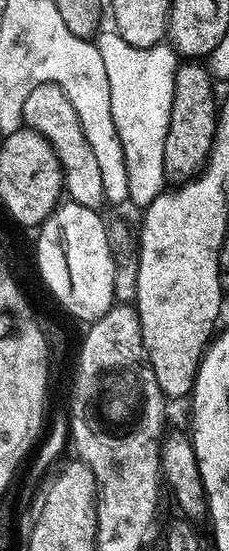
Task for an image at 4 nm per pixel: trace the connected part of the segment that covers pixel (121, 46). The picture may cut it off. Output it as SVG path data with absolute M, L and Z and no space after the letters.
M100 30L95 37L98 55L109 80L109 103L113 123L120 136L128 171L130 204L144 209L163 192L167 181L164 171L165 135L172 115L173 92L179 57L170 44L160 43L149 48L133 47L114 30Z

